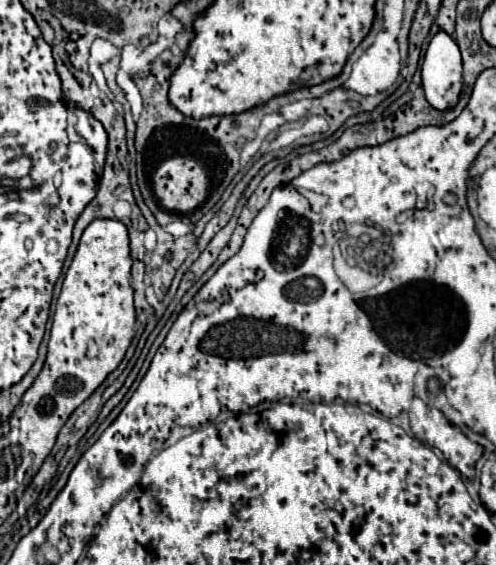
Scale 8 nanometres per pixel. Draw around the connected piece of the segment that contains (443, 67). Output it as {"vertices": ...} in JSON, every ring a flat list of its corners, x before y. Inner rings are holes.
{"vertices":[[440,31,432,37,420,71,426,101,438,111,454,109,462,91,462,59,448,33]]}

